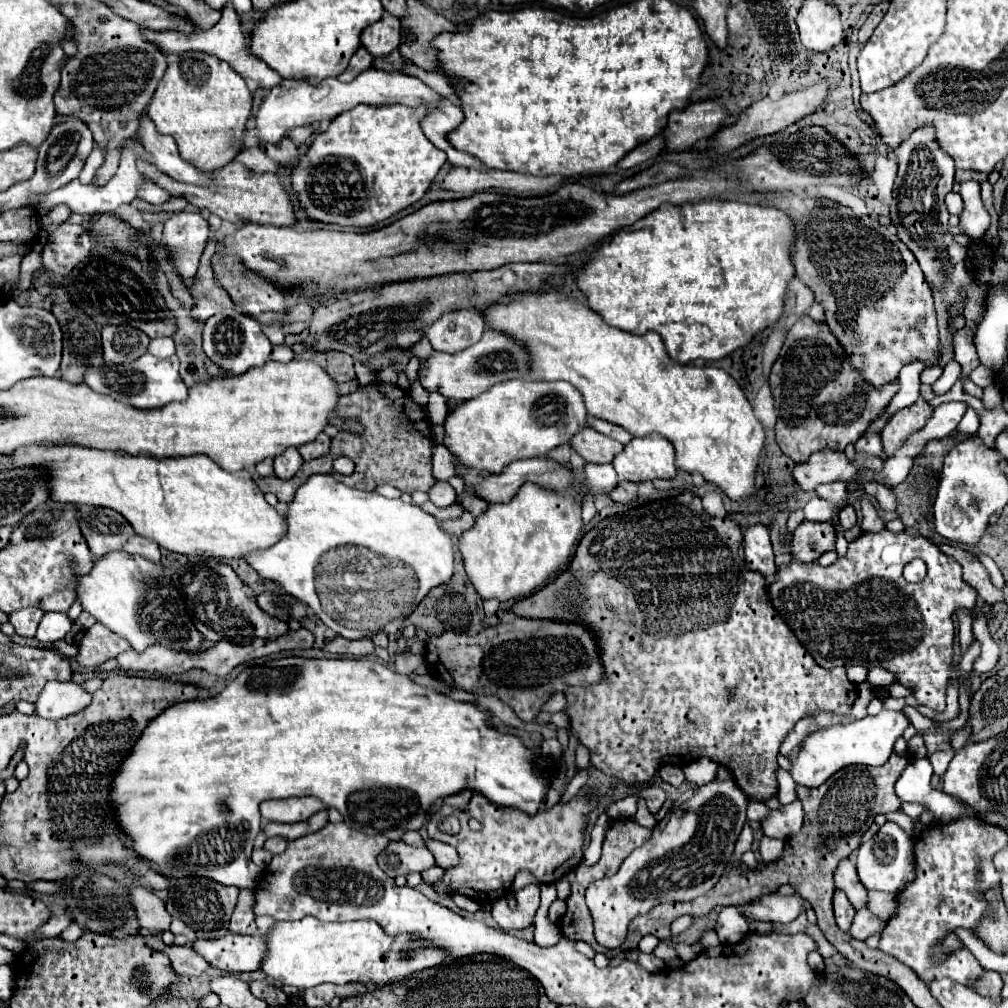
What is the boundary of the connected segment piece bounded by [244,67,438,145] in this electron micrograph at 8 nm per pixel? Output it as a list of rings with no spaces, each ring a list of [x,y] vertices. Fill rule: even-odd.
[[[368,69],[364,73],[358,75],[358,79],[354,79],[352,83],[342,83],[338,79],[324,79],[324,83],[320,85],[310,85],[304,81],[296,81],[296,79],[284,79],[280,81],[276,87],[270,89],[270,93],[262,99],[258,113],[256,113],[256,127],[254,129],[246,129],[246,135],[254,135],[258,139],[258,143],[280,143],[288,131],[296,129],[296,127],[308,127],[312,123],[318,121],[332,121],[336,119],[340,113],[350,111],[352,107],[356,107],[358,103],[366,103],[366,105],[392,105],[392,103],[404,103],[404,105],[420,105],[420,103],[430,103],[430,95],[438,95],[436,91],[432,91],[426,83],[422,83],[416,77],[404,75],[404,73],[386,73],[386,71],[378,71],[378,69]]]

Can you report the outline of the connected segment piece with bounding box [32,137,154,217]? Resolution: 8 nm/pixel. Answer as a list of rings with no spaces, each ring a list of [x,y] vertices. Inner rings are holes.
[[[132,137],[132,139],[126,139],[124,141],[118,171],[116,171],[116,175],[106,185],[98,185],[96,181],[90,181],[90,183],[84,185],[84,183],[80,183],[80,179],[74,179],[74,181],[66,183],[64,187],[56,189],[56,191],[50,191],[46,195],[32,195],[34,197],[34,211],[36,213],[46,213],[46,211],[52,211],[56,205],[66,205],[72,213],[80,213],[84,217],[86,215],[98,215],[98,213],[114,213],[118,209],[118,205],[132,203],[138,197],[140,187],[146,181],[150,181],[144,173],[138,171],[136,161],[144,161],[148,165],[154,165],[152,159],[148,157],[148,151],[144,149],[144,145],[140,145],[138,137]]]

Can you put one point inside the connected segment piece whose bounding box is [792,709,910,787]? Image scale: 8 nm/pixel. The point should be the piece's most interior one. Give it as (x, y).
(870, 741)

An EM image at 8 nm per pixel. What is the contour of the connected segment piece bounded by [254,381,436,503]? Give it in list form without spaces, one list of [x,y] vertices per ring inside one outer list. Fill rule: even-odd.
[[[382,381],[358,387],[354,393],[340,397],[338,409],[332,415],[330,423],[334,427],[338,427],[338,435],[332,439],[330,455],[320,457],[310,463],[304,463],[300,467],[300,471],[288,481],[282,481],[276,475],[270,475],[270,479],[254,475],[262,493],[270,491],[278,497],[278,501],[292,503],[296,489],[314,473],[328,473],[328,475],[336,477],[336,481],[340,481],[348,487],[354,487],[354,489],[362,489],[362,491],[374,491],[376,485],[390,483],[404,493],[414,493],[414,491],[428,491],[436,483],[436,479],[432,477],[434,439],[432,439],[428,411],[424,405],[418,405],[408,391],[402,391],[400,387],[382,383]],[[346,419],[360,421],[364,431],[360,435],[346,431],[344,429]],[[340,455],[352,459],[356,465],[356,469],[350,477],[338,475],[332,469],[332,461]]]

